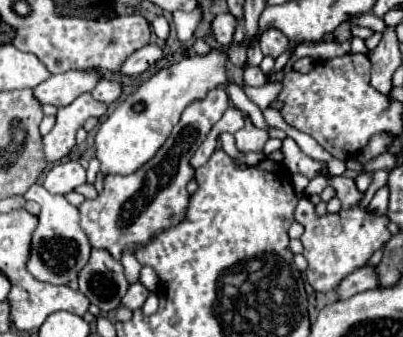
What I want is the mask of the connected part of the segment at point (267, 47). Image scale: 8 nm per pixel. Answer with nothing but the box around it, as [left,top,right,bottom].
[259,28,291,58]

